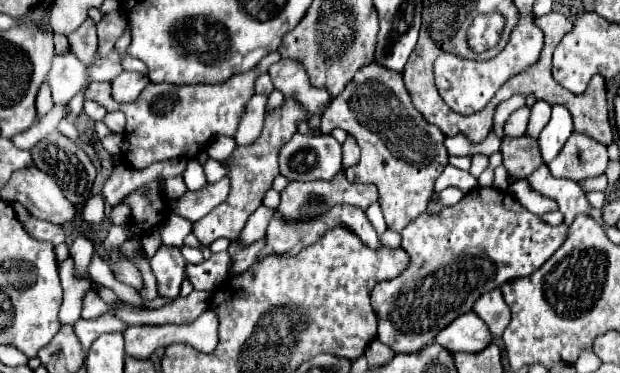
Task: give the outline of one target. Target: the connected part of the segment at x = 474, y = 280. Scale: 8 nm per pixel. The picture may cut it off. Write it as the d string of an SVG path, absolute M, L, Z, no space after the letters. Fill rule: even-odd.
M476 187L458 205L444 209L438 215L420 215L408 227L402 229L402 249L410 255L410 267L404 275L382 281L370 291L372 309L378 317L378 339L394 353L414 353L430 345L440 329L462 313L472 311L472 303L486 291L500 287L516 277L526 277L548 261L556 249L566 241L568 227L550 227L538 219L538 215L526 211L508 191L494 187Z

